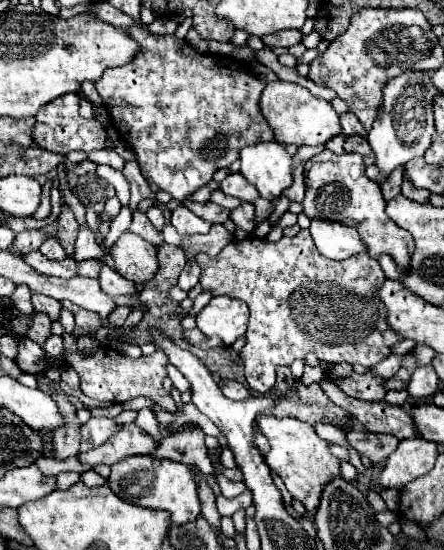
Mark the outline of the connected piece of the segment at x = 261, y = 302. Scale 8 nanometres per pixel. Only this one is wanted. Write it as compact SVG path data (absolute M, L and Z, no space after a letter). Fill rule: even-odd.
M302 229L296 237L282 237L276 243L256 237L232 241L226 245L226 249L222 249L222 253L218 253L218 257L206 257L206 253L198 253L196 261L202 269L200 283L204 289L212 291L214 297L228 295L248 303L250 307L246 345L240 351L240 357L244 361L246 381L254 391L270 391L276 383L276 367L304 359L306 353L314 353L326 363L346 361L350 365L360 363L370 367L392 355L392 347L404 339L400 333L390 329L386 321L386 307L376 295L376 289L386 281L380 263L372 257L366 257L366 253L352 255L344 261L328 259L318 253L308 229Z

